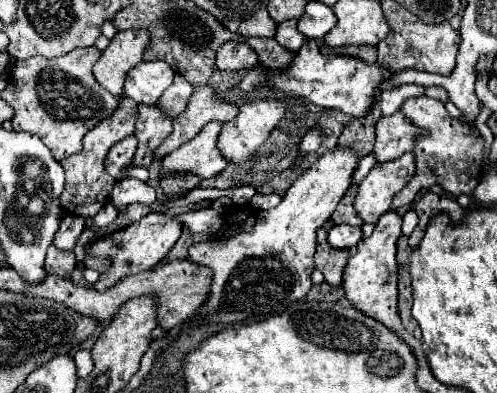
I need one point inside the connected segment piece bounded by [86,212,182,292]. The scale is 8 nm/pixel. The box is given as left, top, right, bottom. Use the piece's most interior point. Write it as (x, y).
(142, 245)

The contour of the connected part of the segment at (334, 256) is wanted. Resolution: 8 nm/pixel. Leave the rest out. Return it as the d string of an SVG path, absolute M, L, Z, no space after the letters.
M324 228L318 230L318 244L316 244L316 256L314 256L314 264L316 268L324 274L324 280L332 286L340 286L342 284L342 274L344 268L348 264L350 252L344 248L332 248L326 240L328 232Z

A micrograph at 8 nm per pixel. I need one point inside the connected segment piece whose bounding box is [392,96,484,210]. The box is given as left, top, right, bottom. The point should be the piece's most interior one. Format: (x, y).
(448, 154)

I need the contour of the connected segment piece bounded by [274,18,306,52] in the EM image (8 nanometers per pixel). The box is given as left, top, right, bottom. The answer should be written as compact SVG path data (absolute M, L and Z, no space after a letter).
M286 20L286 22L282 22L282 24L278 24L278 30L276 30L276 40L278 40L278 44L282 44L284 48L288 48L290 52L296 52L302 44L304 44L304 36L298 32L298 28L296 28L296 22L298 20Z

